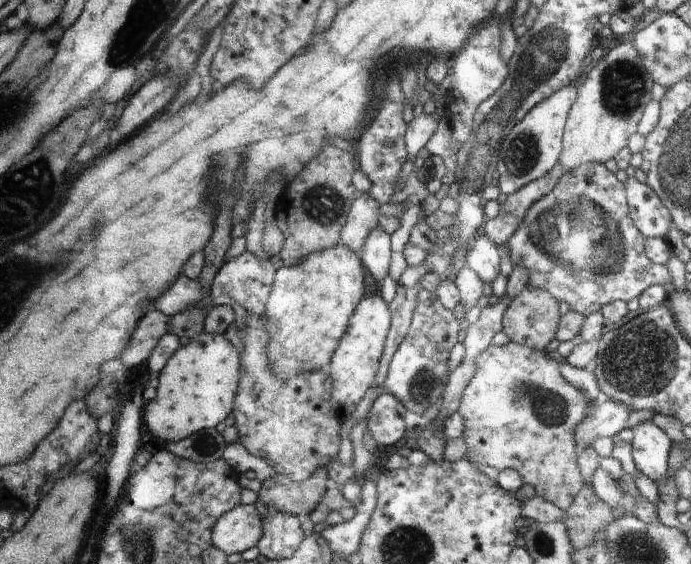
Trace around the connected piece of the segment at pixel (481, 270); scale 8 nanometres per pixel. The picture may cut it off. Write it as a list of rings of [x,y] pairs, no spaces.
[[[477,234],[465,256],[465,262],[469,264],[469,268],[477,274],[477,278],[485,286],[491,286],[491,282],[499,274],[499,256],[495,248],[497,248],[495,242],[491,242],[483,234]]]

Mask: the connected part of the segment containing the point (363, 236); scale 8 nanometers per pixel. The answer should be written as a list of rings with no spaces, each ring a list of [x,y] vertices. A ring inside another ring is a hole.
[[[359,194],[359,198],[353,204],[353,210],[349,212],[349,222],[345,224],[341,232],[341,242],[349,244],[355,252],[361,254],[361,250],[367,244],[367,238],[379,228],[379,202],[369,194]]]

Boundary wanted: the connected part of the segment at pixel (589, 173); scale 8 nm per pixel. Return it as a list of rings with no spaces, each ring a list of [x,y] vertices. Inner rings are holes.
[[[603,164],[577,166],[567,170],[551,192],[539,198],[533,206],[527,208],[521,224],[507,240],[509,258],[513,266],[529,268],[529,286],[547,290],[553,298],[565,304],[565,308],[581,312],[583,316],[597,314],[603,306],[623,300],[625,304],[633,298],[639,298],[649,286],[671,288],[671,274],[665,266],[653,264],[645,252],[645,236],[637,230],[627,212],[623,196],[623,184],[603,168]]]

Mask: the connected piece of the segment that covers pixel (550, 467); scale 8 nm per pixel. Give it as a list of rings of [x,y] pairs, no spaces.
[[[509,342],[505,346],[489,344],[477,356],[475,366],[475,374],[463,394],[459,410],[467,424],[465,434],[461,436],[469,446],[467,458],[471,462],[487,464],[499,472],[515,470],[517,474],[521,474],[523,484],[535,488],[537,496],[549,500],[563,512],[569,510],[575,500],[573,496],[577,496],[577,490],[581,488],[575,436],[577,430],[585,424],[587,416],[591,416],[587,410],[587,398],[561,376],[559,364],[555,360],[551,360],[545,352],[531,350],[529,346],[519,346],[515,342]]]

